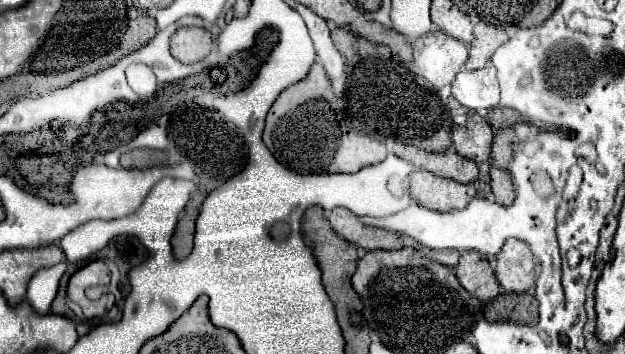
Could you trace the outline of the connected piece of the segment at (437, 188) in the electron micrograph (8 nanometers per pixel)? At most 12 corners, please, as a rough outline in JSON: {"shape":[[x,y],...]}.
{"shape":[[411,171],[411,199],[433,211],[463,209],[471,185]]}

